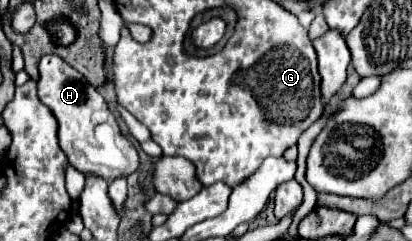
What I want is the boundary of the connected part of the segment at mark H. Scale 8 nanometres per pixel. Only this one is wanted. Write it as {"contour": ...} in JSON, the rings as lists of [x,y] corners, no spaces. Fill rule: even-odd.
{"contour":[[[45,56],[39,62],[39,74],[41,74],[41,78],[39,78],[39,98],[45,102],[45,106],[49,106],[53,110],[53,114],[59,122],[59,144],[61,144],[63,152],[67,154],[69,164],[83,174],[95,174],[97,178],[103,178],[107,182],[113,182],[115,178],[127,178],[129,174],[137,172],[139,156],[137,156],[137,150],[135,150],[133,142],[125,134],[121,134],[117,118],[109,110],[105,98],[81,76],[81,72],[71,68],[59,56]]]}

